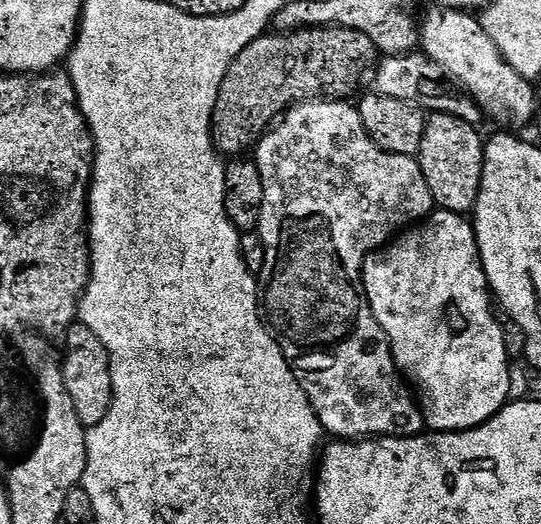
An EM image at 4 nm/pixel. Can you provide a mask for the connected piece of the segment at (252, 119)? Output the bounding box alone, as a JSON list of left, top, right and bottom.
[210,25,369,156]

